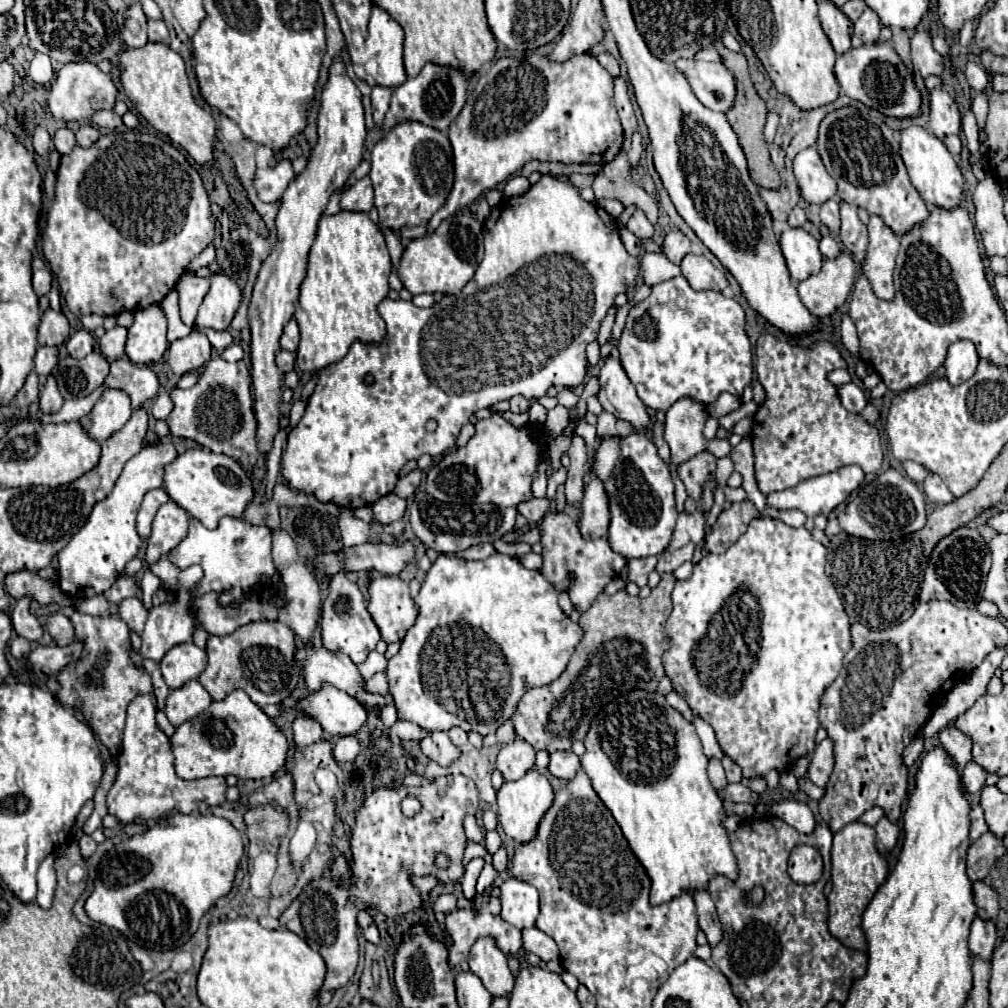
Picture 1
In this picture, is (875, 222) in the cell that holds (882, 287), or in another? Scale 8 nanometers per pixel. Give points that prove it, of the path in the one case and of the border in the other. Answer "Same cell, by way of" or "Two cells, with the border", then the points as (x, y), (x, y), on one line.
Same cell, by way of (873, 273)

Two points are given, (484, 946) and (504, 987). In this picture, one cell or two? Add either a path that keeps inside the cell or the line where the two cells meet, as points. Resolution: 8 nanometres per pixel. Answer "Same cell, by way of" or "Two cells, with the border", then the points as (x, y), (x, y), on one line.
Same cell, by way of (489, 964)

